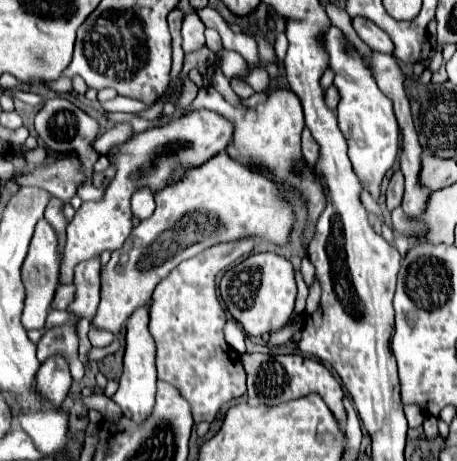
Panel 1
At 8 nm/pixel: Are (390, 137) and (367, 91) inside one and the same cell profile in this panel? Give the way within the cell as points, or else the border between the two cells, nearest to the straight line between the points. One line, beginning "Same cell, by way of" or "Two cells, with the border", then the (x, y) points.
Same cell, by way of (387, 124)

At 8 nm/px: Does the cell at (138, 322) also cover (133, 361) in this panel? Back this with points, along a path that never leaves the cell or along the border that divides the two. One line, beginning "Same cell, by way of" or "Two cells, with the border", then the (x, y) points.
Same cell, by way of (134, 342)

